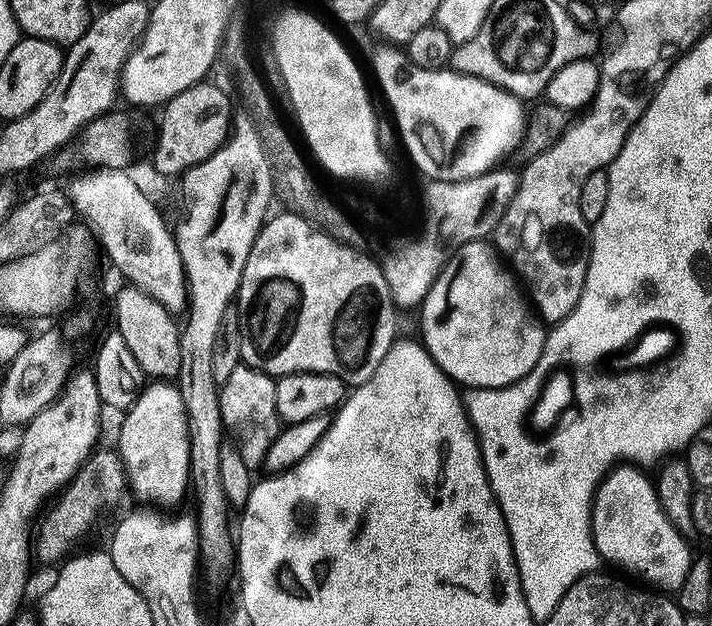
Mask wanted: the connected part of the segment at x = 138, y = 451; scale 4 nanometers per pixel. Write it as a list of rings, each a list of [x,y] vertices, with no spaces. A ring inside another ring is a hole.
[[[172,382],[149,383],[140,393],[138,402],[134,402],[134,406],[128,409],[123,420],[118,453],[124,464],[127,487],[131,495],[136,495],[144,503],[141,505],[151,506],[156,510],[175,509],[172,507],[182,503],[187,492],[189,495],[192,483],[192,435],[188,425],[186,402],[182,398],[179,387]]]

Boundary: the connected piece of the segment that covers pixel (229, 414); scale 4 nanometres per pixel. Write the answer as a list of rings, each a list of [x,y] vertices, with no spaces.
[[[241,366],[220,389],[220,409],[224,428],[229,437],[232,435],[231,443],[240,452],[242,461],[251,470],[263,469],[270,446],[274,446],[282,431],[276,405],[276,380],[257,368]]]

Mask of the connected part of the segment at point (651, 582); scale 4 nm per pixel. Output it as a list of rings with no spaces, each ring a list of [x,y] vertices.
[[[622,464],[612,471],[601,481],[592,508],[592,536],[595,538],[597,552],[603,561],[608,562],[609,559],[612,563],[621,565],[630,575],[646,583],[643,585],[664,594],[679,593],[694,563],[690,542],[665,515],[659,502],[657,487],[643,473],[643,469]]]

